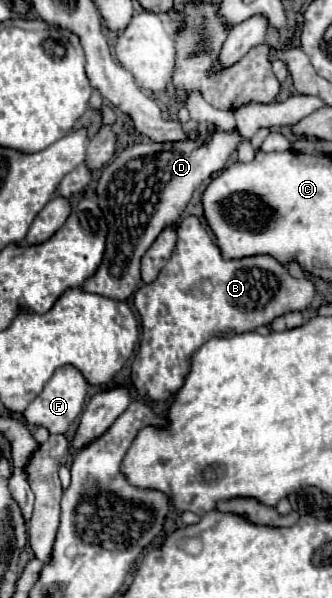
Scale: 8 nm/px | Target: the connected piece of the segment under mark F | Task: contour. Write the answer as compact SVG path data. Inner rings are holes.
M63 366L53 374L53 378L43 388L43 392L27 406L27 410L23 412L23 418L29 426L47 428L49 434L67 434L71 424L83 412L85 394L87 394L87 380L83 378L83 374L73 366Z

